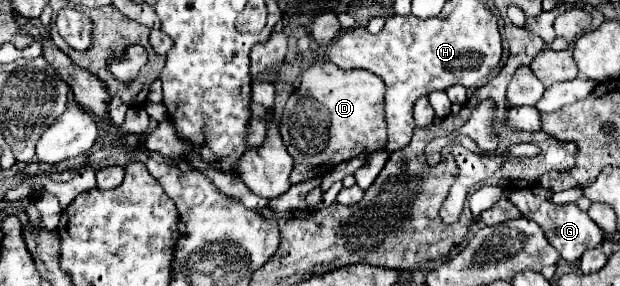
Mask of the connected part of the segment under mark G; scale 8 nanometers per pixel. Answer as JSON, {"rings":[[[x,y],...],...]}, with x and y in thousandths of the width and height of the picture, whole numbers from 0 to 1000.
{"rings":[[[832,664],[832,671],[826,671],[823,678],[823,706],[842,741],[845,762],[861,769],[877,804],[884,846],[903,881],[903,895],[913,916],[932,909],[945,874],[961,867],[974,839],[971,797],[955,762],[948,762],[945,741],[939,741],[926,706],[900,720],[900,713],[894,713],[887,699],[877,699],[877,692],[865,685],[865,678],[858,678],[858,664]]]}

